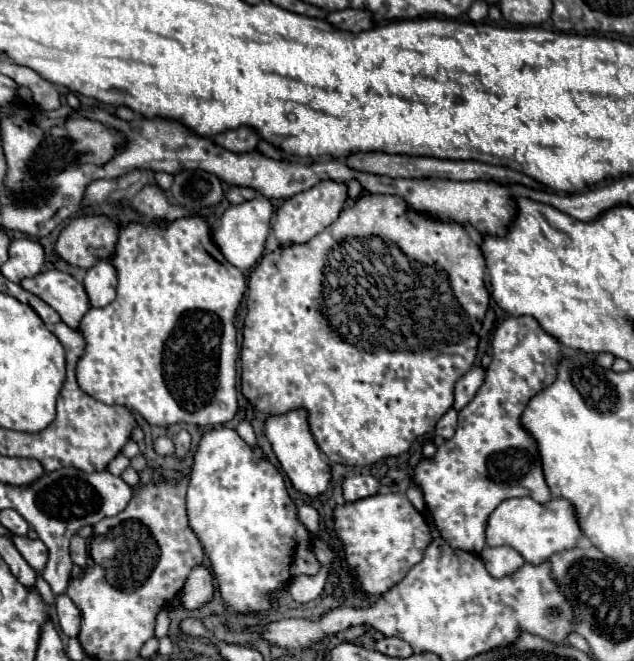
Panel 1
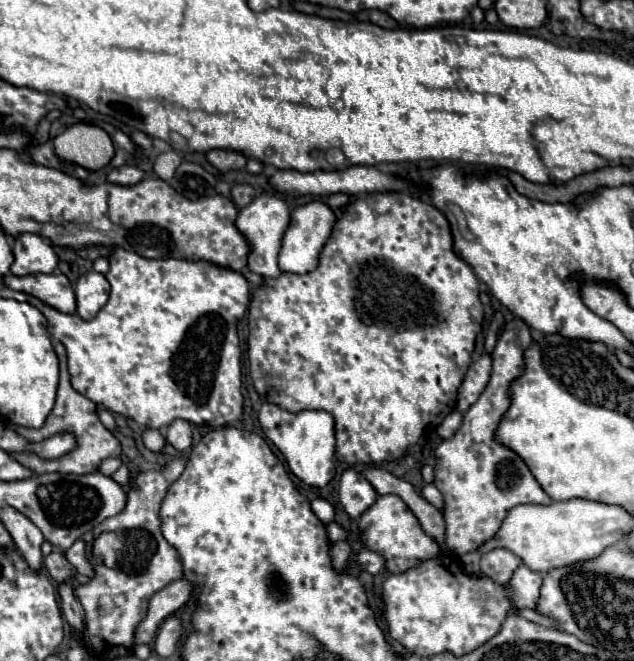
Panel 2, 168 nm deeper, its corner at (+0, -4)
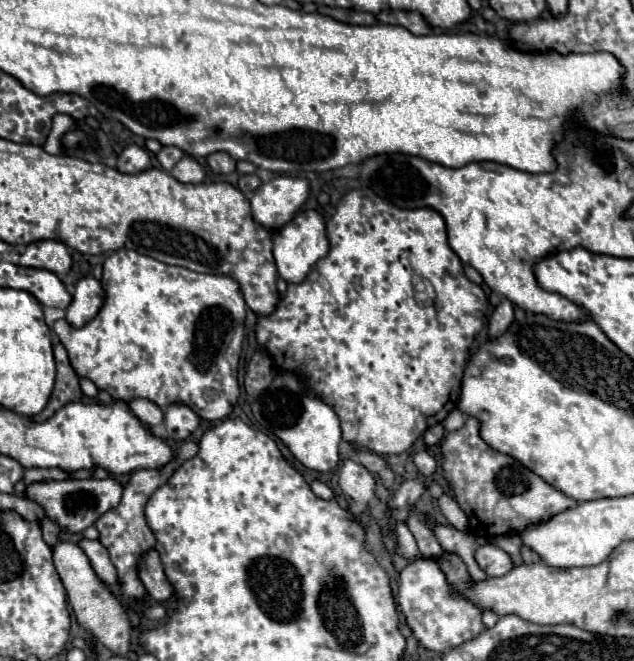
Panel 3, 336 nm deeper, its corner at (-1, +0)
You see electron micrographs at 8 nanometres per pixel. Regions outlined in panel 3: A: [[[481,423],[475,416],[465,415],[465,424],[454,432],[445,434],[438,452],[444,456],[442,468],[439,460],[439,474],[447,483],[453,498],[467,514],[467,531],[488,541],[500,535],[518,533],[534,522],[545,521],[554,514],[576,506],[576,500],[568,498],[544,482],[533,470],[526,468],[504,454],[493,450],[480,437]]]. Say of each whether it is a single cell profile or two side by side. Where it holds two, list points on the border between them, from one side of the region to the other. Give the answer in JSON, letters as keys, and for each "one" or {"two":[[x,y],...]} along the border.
{"A":"one"}

